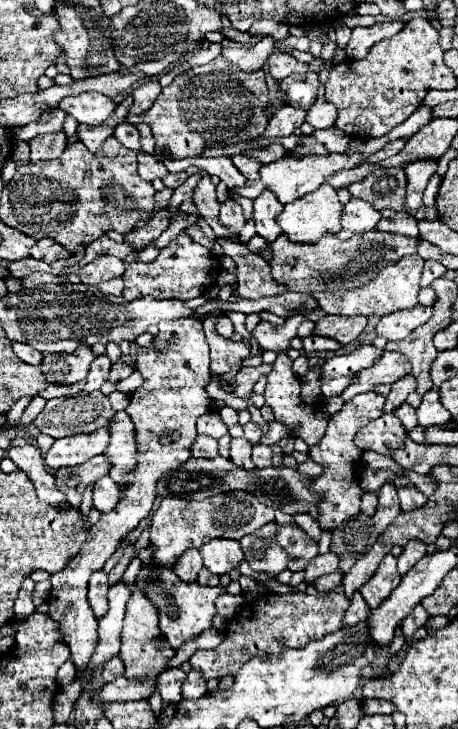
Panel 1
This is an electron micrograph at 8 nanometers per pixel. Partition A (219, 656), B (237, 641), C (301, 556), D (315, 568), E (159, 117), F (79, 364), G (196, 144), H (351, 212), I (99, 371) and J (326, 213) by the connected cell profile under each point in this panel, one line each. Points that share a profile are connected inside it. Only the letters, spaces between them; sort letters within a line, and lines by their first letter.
A B
C
D
E G
F
H
I
J

